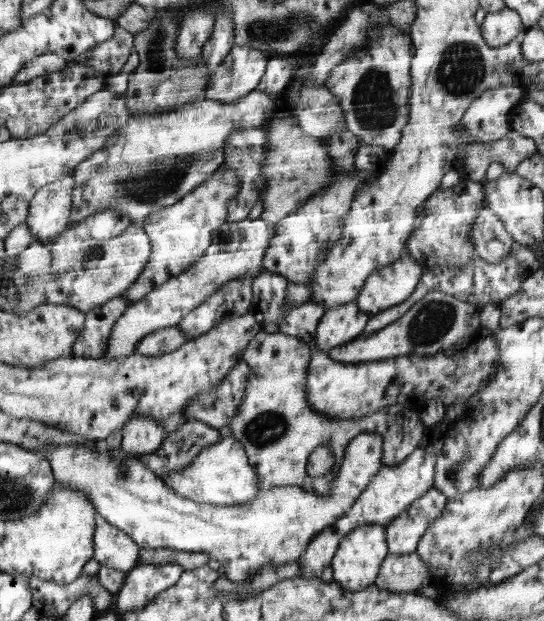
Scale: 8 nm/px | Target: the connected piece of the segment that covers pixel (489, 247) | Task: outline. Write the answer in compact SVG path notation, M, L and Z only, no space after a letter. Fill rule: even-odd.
M484 202L477 213L477 218L471 223L471 243L476 256L487 263L497 264L509 254L513 248L514 239L505 230L503 221Z

